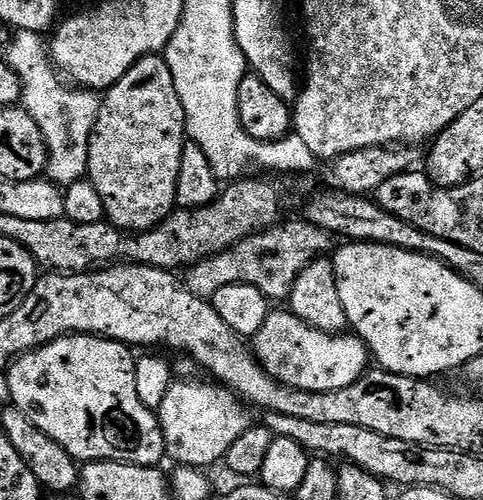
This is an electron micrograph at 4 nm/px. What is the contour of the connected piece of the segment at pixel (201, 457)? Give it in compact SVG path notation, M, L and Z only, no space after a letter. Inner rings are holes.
M195 381L172 382L171 388L165 393L165 401L161 401L157 408L157 414L167 446L166 458L176 459L176 464L185 467L208 469L218 459L219 462L226 460L229 445L241 437L249 423L243 412L244 404L235 392L211 381L191 382Z

